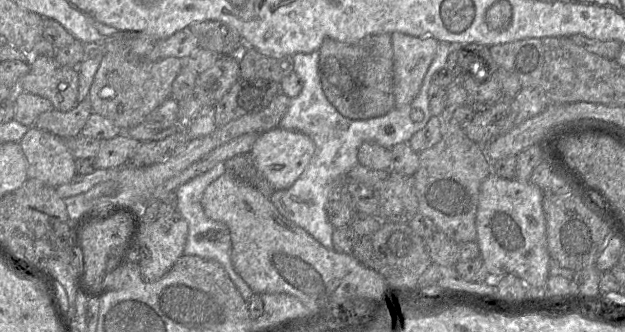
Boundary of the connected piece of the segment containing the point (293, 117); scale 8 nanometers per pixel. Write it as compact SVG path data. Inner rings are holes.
M439 42L436 55L431 62L427 73L424 77L422 86L415 99L407 105L400 108L393 108L387 114L380 117L373 117L368 119L349 119L343 116L327 99L325 96L321 80L319 76L319 54L318 51L309 53L296 53L293 57L295 72L303 82L301 93L295 98L291 98L290 106L280 121L279 127L284 129L302 132L308 135L315 144L314 155L294 184L288 189L275 190L270 196L270 200L276 206L278 211L287 219L294 222L299 227L305 228L312 237L314 237L320 244L327 249L333 249L332 236L335 228L329 222L327 217L327 206L332 198L344 192L346 187L346 174L354 168L358 163L357 153L358 149L364 142L374 142L388 149L392 148L398 143L408 143L414 133L426 126L430 118L433 116L429 105L429 87L432 83L434 75L445 68L449 53L454 48L461 48L458 45L449 42ZM420 110L423 113L423 119L420 122L413 121L411 112Z

